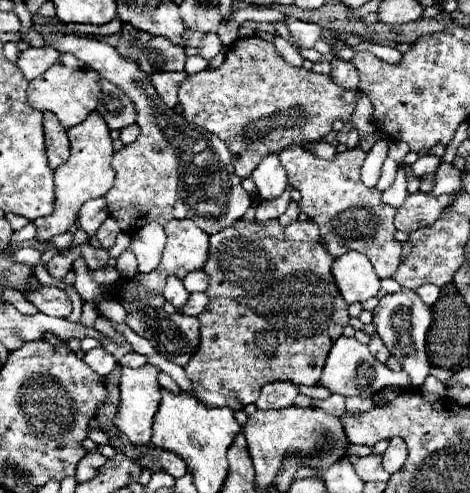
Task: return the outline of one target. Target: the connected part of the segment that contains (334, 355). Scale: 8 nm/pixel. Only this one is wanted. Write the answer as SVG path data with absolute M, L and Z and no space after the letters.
M340 336L324 364L324 372L320 378L320 386L328 388L332 394L340 394L344 398L348 396L360 396L360 398L372 398L376 392L384 388L405 389L409 383L410 377L404 374L404 371L393 371L386 368L386 364L380 364L368 350L366 344L360 344L356 338L346 338Z

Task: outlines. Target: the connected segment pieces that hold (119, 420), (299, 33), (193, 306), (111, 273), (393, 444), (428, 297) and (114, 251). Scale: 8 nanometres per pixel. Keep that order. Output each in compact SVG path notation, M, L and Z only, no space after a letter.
M144 364L140 368L122 368L122 378L120 378L120 412L116 414L116 428L128 436L132 444L148 444L152 436L152 424L154 416L158 412L158 404L162 400L162 386L158 382L160 368L152 364Z
M288 18L286 26L288 26L292 38L294 38L300 46L304 46L304 48L314 48L316 40L318 40L320 34L322 34L322 28L320 28L318 24L300 22L300 20L296 20L296 18Z
M190 294L188 304L184 306L184 314L188 316L200 316L200 312L204 312L208 308L210 298L206 294Z
M110 266L102 268L102 272L92 272L92 276L94 276L94 280L96 280L98 284L114 284L114 282L120 280L118 270L116 270L116 268L110 268Z
M392 438L392 440L390 440L388 450L386 450L386 452L384 452L384 456L382 456L382 458L384 458L384 460L382 460L384 470L386 470L388 474L398 472L398 468L404 464L406 456L408 456L406 442L404 442L402 438Z
M424 284L424 286L416 288L414 292L422 298L422 302L424 302L426 306L432 306L432 304L440 298L440 288L436 288L434 284Z
M120 233L113 247L109 249L110 257L118 258L124 251L130 248L130 245L131 245L130 235Z

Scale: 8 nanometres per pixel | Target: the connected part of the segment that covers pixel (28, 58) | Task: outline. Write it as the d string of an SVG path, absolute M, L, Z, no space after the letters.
M28 48L18 58L18 68L26 76L26 80L34 80L44 74L52 64L56 64L60 52L54 48Z

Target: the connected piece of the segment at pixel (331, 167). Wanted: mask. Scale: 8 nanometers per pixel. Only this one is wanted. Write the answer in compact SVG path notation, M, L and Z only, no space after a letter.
M288 148L280 152L280 162L288 172L290 186L302 194L300 210L308 214L320 228L322 246L330 256L342 256L356 250L368 256L378 278L390 278L400 264L402 244L394 240L394 208L388 208L380 200L376 188L366 188L360 180L360 166L366 154L360 148L336 154L332 160L312 156L304 148Z

